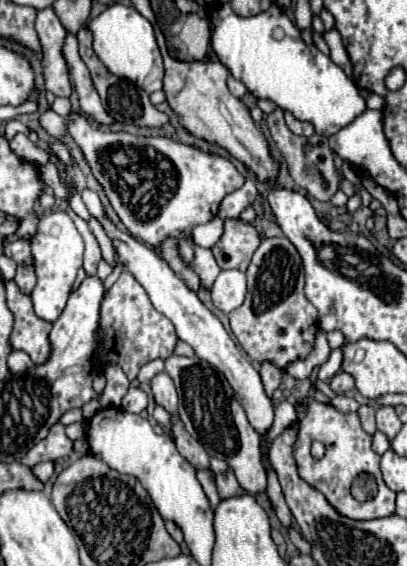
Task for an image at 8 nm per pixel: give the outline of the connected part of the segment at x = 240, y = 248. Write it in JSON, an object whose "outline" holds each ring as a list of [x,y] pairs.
{"outline":[[[225,219],[225,229],[221,239],[211,247],[215,261],[221,269],[241,269],[249,267],[253,253],[261,245],[261,237],[251,223],[241,219]]]}

